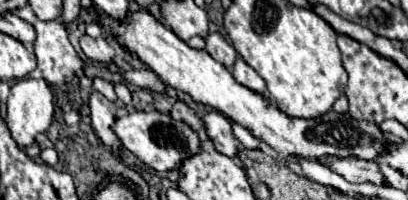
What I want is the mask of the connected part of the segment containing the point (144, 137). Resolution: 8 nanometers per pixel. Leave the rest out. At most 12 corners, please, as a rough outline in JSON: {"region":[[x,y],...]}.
{"region":[[168,113],[120,117],[116,137],[158,173],[200,149]]}

